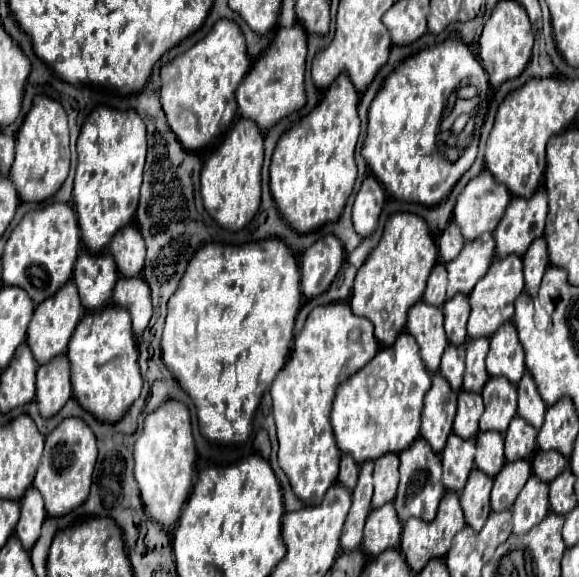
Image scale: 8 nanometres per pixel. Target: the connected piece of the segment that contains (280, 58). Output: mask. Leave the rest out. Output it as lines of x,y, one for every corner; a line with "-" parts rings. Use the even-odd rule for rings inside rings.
302,24
278,28
266,52
252,64
250,72
236,90
240,114
254,120
258,128
268,130
284,116
300,110
306,104
304,94
304,64
306,64
306,30

